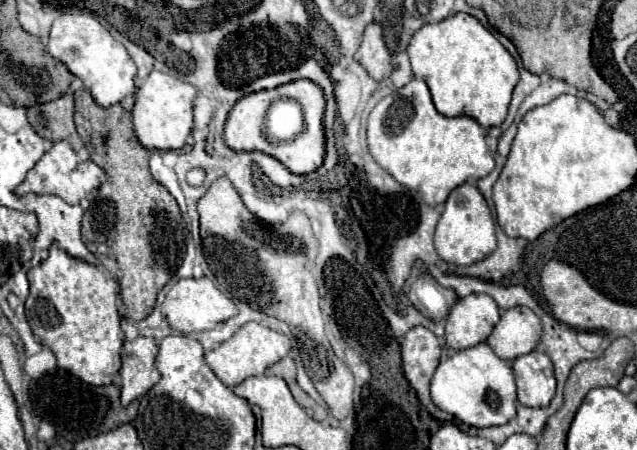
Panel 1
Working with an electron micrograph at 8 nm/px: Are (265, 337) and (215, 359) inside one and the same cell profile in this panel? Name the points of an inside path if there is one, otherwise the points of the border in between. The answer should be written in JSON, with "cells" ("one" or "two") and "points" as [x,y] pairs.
{"cells":"one","points":[[218,360]]}

